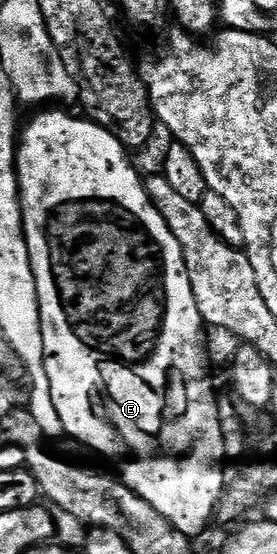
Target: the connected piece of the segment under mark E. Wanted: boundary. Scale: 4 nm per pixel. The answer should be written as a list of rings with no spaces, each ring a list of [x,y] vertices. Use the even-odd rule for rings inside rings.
[[[40,109],[35,112],[37,114],[29,121],[28,124],[23,124],[22,130],[18,135],[18,146],[16,149],[16,180],[20,186],[20,208],[22,209],[22,221],[24,222],[24,236],[26,237],[26,249],[30,253],[30,265],[34,273],[34,285],[38,289],[38,305],[40,306],[40,324],[42,325],[42,345],[44,346],[44,364],[46,365],[46,377],[50,381],[50,397],[52,398],[50,407],[55,415],[62,417],[62,425],[64,426],[64,435],[71,437],[75,442],[85,446],[89,451],[97,456],[105,455],[108,459],[113,459],[116,462],[118,478],[121,483],[124,483],[131,491],[138,493],[138,497],[142,497],[142,501],[146,501],[150,505],[154,505],[154,509],[158,509],[158,513],[162,513],[162,517],[166,517],[170,521],[170,525],[174,525],[174,529],[178,529],[183,535],[189,537],[197,537],[208,527],[208,522],[213,522],[216,514],[216,507],[220,504],[220,498],[224,492],[226,482],[226,471],[224,475],[224,464],[226,458],[224,456],[223,433],[222,425],[219,419],[218,392],[212,388],[212,383],[208,380],[208,355],[204,352],[204,331],[206,332],[206,324],[204,319],[198,313],[196,302],[194,301],[194,289],[190,285],[190,277],[186,269],[186,261],[182,257],[182,245],[178,245],[178,240],[174,238],[174,233],[170,233],[170,225],[166,225],[166,221],[162,217],[162,213],[158,213],[158,209],[150,201],[148,189],[145,180],[140,179],[138,172],[132,168],[132,163],[128,160],[129,152],[113,137],[112,132],[107,127],[99,127],[97,123],[93,123],[87,117],[79,117],[75,119],[72,115],[67,115],[67,110],[50,111],[52,109]]]

